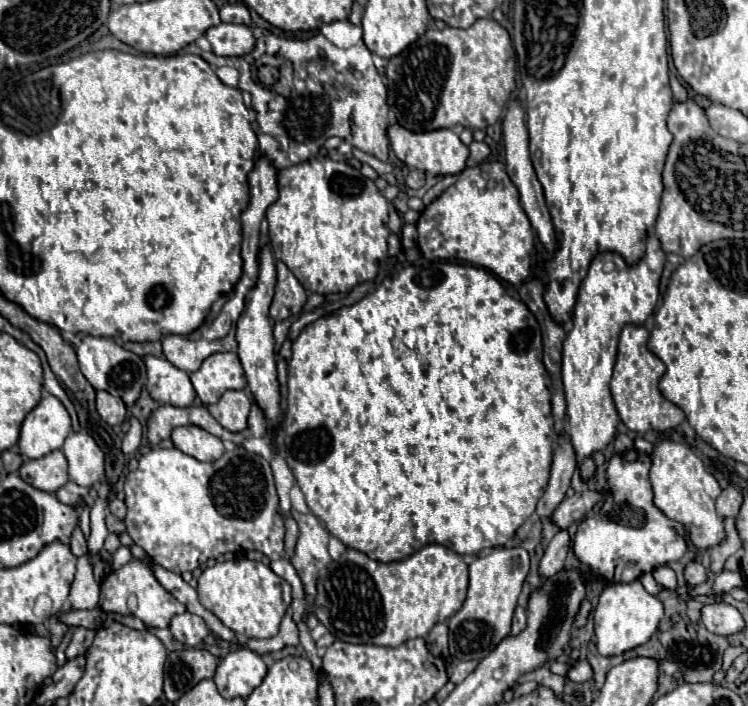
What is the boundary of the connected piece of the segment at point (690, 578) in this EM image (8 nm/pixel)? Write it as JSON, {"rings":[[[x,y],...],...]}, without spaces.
{"rings":[[[690,562],[688,564],[688,568],[686,568],[686,572],[684,572],[684,578],[686,578],[686,582],[688,584],[692,584],[692,586],[696,586],[696,584],[702,584],[702,582],[706,582],[706,568],[700,564],[700,562]]]}

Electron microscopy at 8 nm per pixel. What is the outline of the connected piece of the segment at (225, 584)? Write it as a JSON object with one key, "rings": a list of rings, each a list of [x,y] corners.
{"rings":[[[248,558],[224,560],[202,572],[198,578],[198,598],[200,604],[214,612],[224,626],[228,626],[240,638],[270,638],[278,634],[282,614],[286,612],[286,602],[292,600],[290,584],[272,572],[270,566],[262,562],[252,562]]]}

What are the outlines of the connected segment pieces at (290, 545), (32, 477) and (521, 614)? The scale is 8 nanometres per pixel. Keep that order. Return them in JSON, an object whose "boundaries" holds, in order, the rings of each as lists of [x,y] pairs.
{"boundaries":[[[[286,514],[284,516],[284,522],[286,522],[286,538],[284,538],[284,550],[286,550],[286,556],[290,558],[294,554],[294,548],[296,548],[296,540],[298,540],[298,524],[296,520],[292,518],[292,514]]],[[[54,450],[42,458],[26,460],[18,474],[34,488],[56,494],[56,490],[68,482],[68,462],[62,450]]],[[[518,606],[514,612],[514,618],[512,618],[512,632],[518,634],[524,630],[524,626],[526,626],[526,610],[522,606]]]]}

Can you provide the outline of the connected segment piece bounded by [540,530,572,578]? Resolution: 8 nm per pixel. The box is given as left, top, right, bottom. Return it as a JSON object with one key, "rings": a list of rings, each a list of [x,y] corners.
{"rings":[[[560,530],[552,542],[548,544],[546,548],[546,554],[540,562],[540,574],[544,578],[550,578],[554,576],[562,566],[564,566],[564,560],[566,560],[566,554],[570,550],[570,542],[572,542],[572,536],[568,530]]]}

